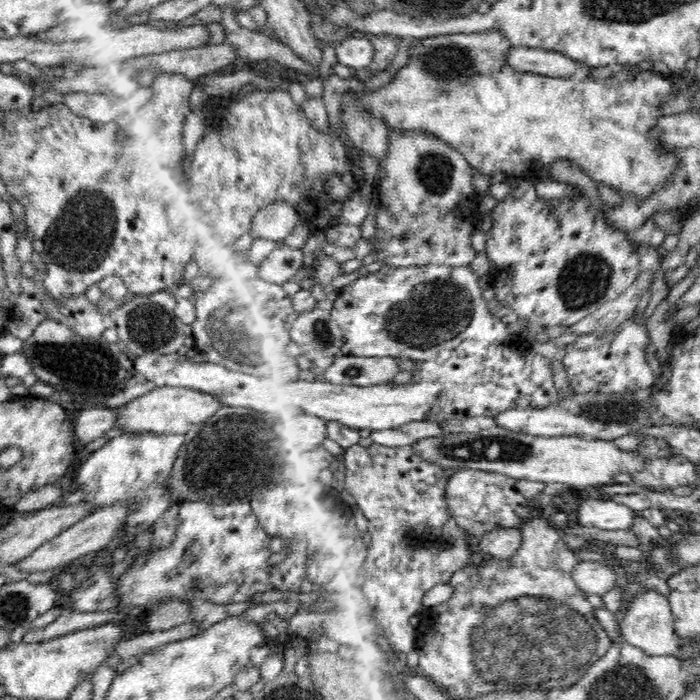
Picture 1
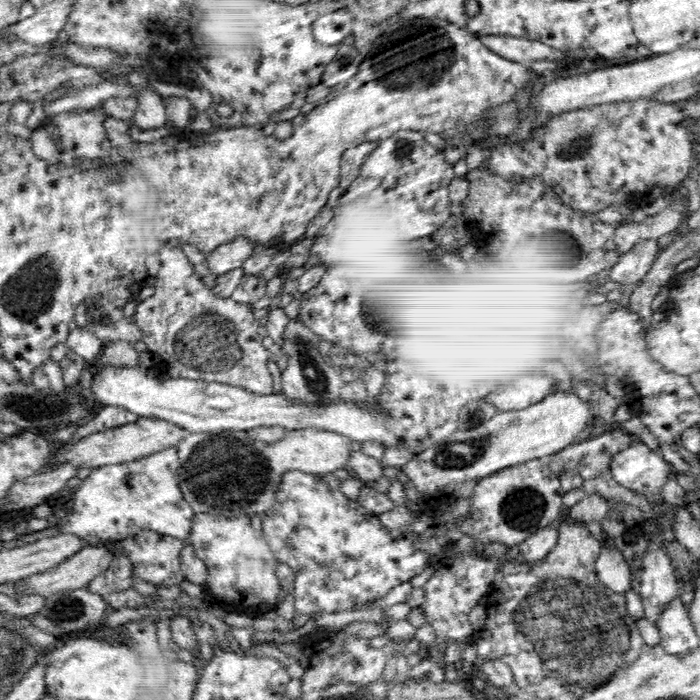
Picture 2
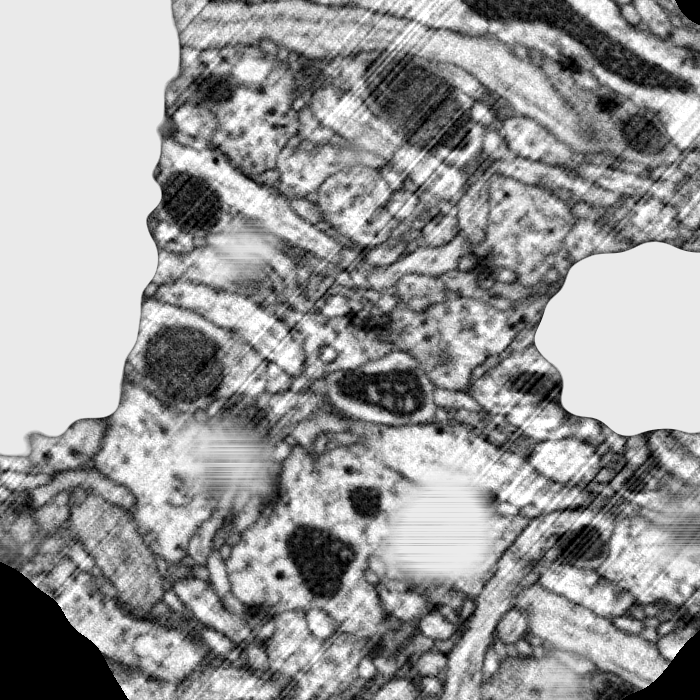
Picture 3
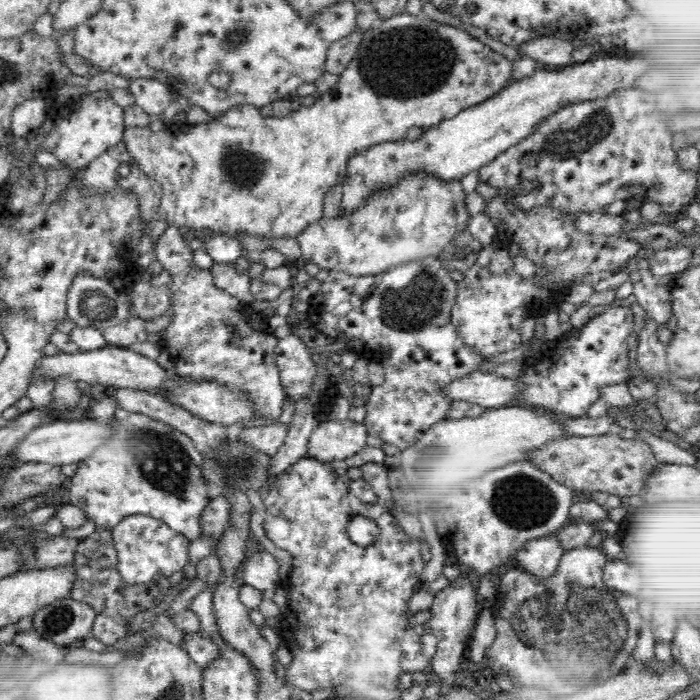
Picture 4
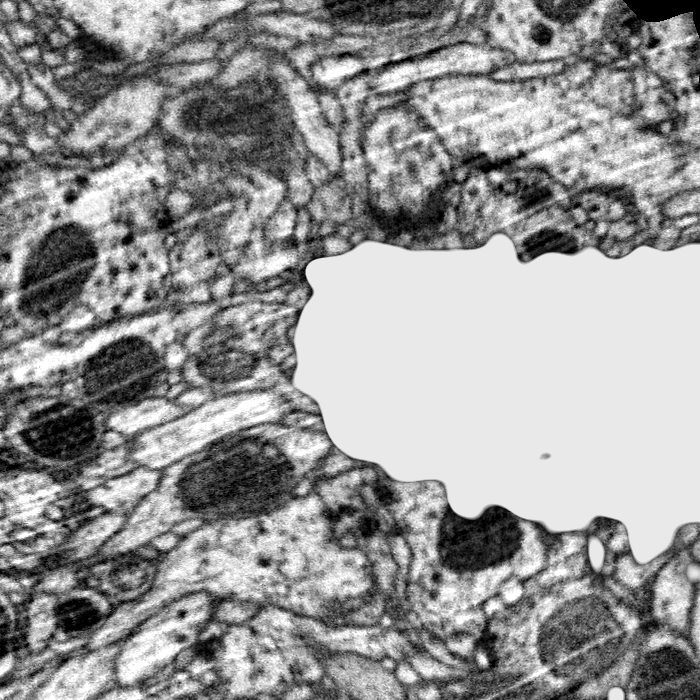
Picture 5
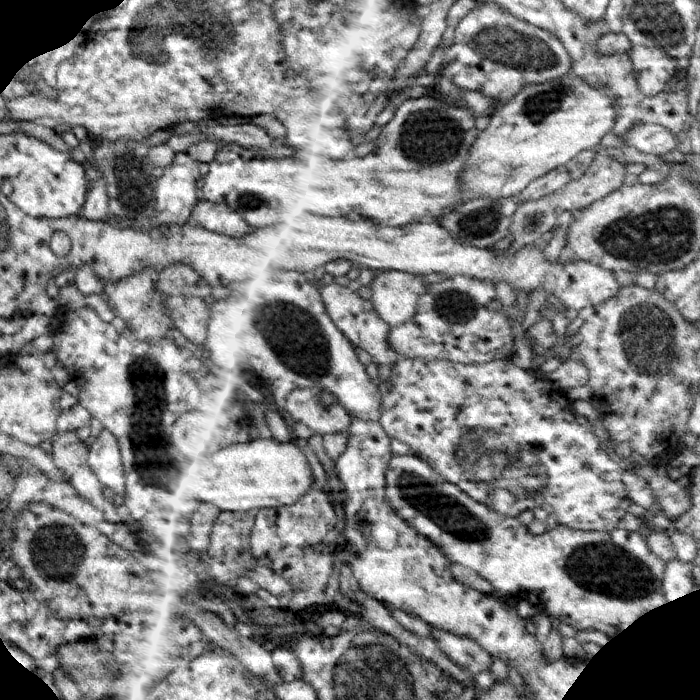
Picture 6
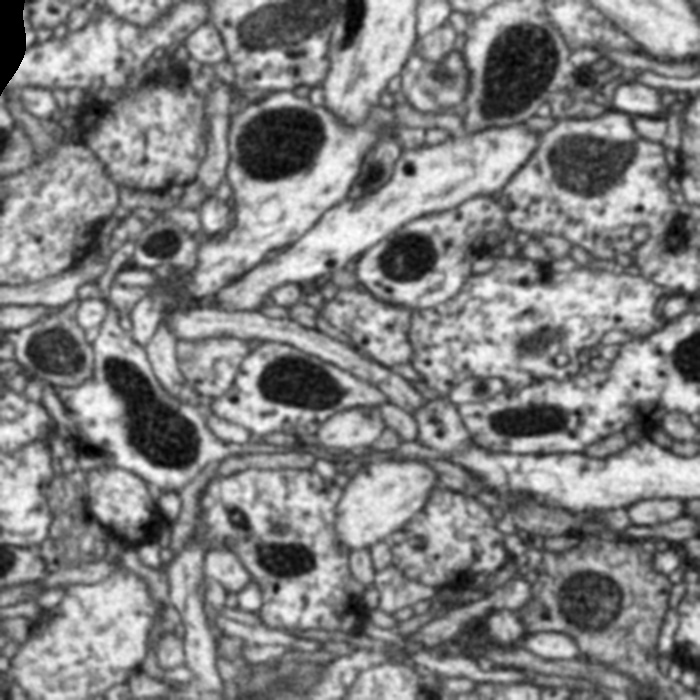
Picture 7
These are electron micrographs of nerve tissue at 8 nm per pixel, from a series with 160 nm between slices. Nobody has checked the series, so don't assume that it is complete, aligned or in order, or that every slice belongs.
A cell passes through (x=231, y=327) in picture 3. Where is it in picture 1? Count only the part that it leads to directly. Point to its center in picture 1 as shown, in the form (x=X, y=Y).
(x=168, y=409)

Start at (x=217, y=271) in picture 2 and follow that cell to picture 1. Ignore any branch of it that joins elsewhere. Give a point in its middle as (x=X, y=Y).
(x=276, y=223)

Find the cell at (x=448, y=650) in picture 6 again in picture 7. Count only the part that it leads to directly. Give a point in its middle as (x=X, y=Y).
(x=659, y=512)

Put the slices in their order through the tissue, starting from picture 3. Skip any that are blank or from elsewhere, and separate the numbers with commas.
3, 5, 1, 2, 4, 7, 6

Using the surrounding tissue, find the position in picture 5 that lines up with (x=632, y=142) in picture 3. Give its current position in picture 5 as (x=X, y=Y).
(x=420, y=6)

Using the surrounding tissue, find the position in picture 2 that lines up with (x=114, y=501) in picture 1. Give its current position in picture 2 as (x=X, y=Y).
(x=130, y=520)

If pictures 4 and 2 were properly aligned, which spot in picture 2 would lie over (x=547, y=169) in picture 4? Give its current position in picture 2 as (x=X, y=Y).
(x=541, y=167)

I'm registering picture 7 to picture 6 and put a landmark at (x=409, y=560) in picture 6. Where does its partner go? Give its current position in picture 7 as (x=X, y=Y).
(x=534, y=479)

